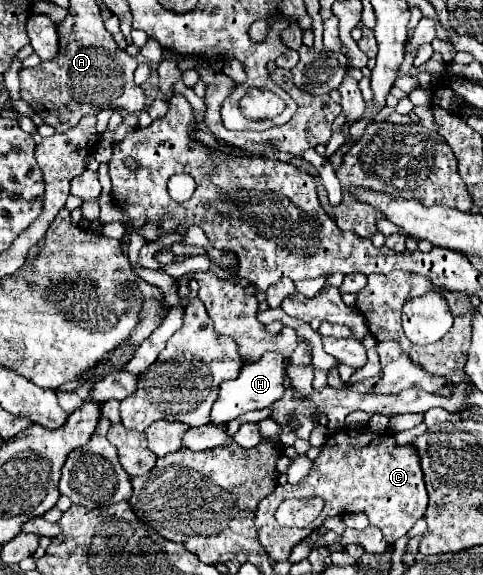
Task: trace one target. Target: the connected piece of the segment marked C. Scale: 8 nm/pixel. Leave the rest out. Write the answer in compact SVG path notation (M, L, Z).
M367 428L361 430L339 430L331 434L325 442L323 452L315 458L313 472L301 484L277 484L275 492L259 504L257 510L257 534L259 542L267 550L271 558L287 558L277 556L289 554L293 548L291 532L277 532L275 512L277 506L287 498L303 498L303 496L321 496L325 500L325 508L321 516L315 520L313 528L319 528L323 520L337 514L357 514L363 512L369 518L371 526L377 526L389 544L395 544L397 538L405 536L413 524L427 510L427 490L423 482L423 472L419 466L419 456L411 444L397 446L395 436L389 432L375 434Z

